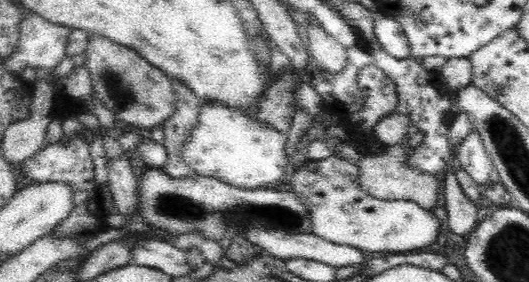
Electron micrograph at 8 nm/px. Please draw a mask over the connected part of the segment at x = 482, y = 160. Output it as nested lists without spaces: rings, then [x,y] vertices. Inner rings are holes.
[[[478,128],[462,140],[455,150],[455,157],[462,169],[466,170],[476,182],[486,186],[496,176]]]

